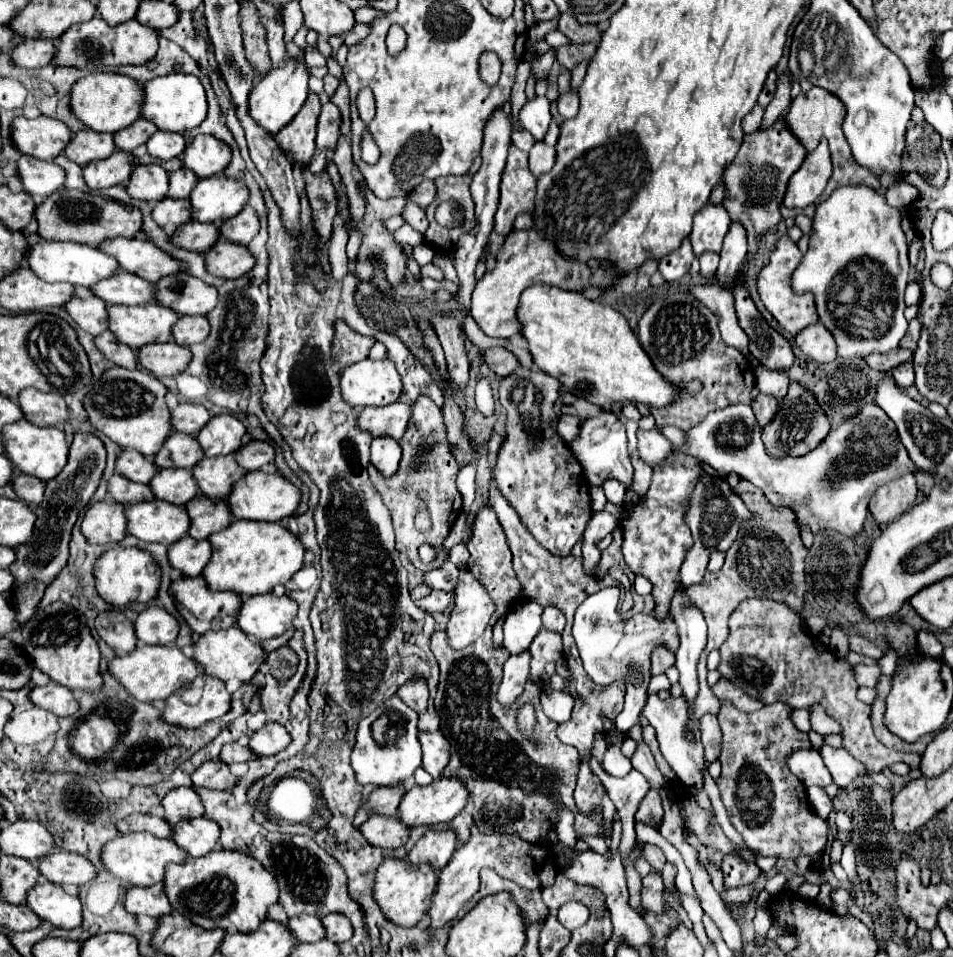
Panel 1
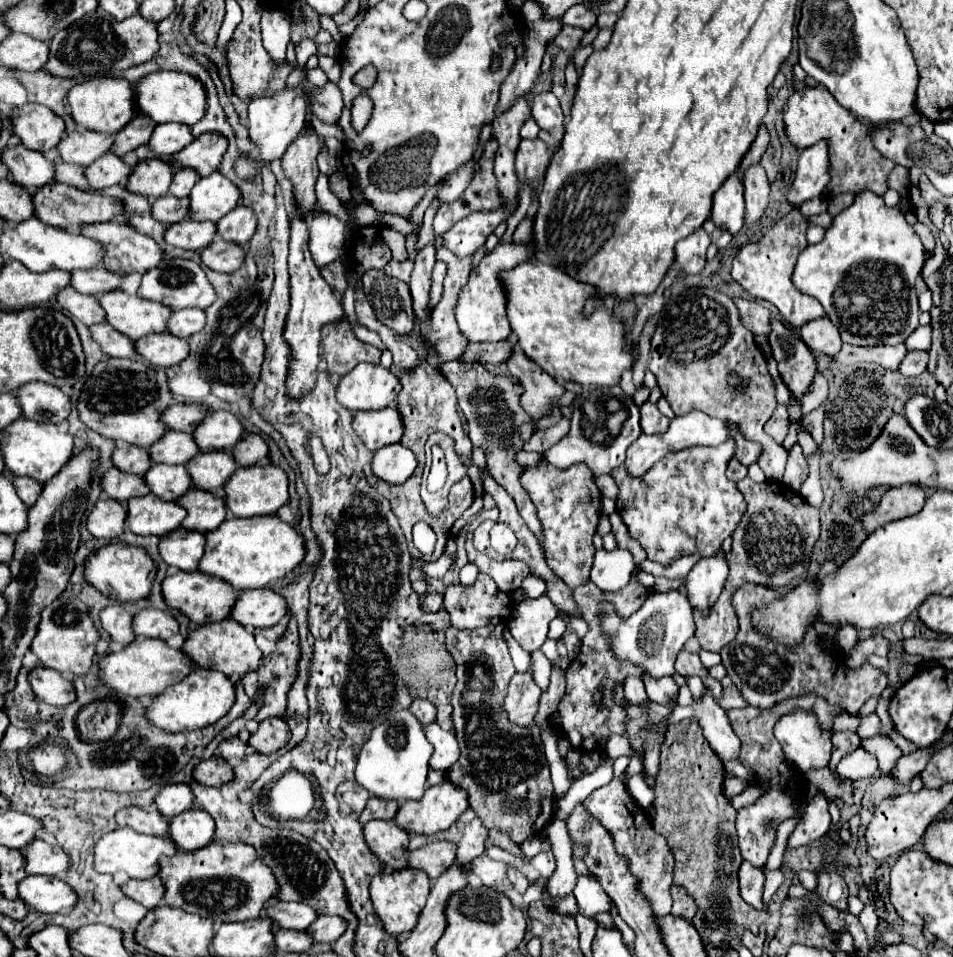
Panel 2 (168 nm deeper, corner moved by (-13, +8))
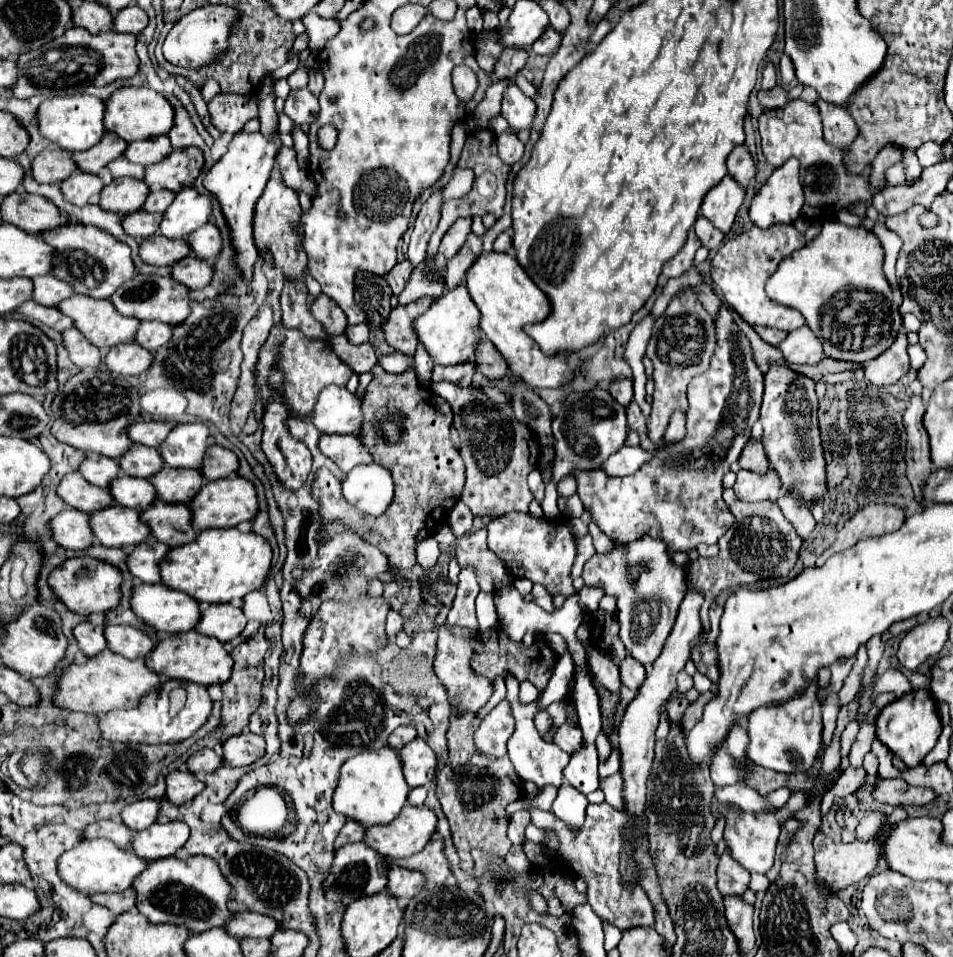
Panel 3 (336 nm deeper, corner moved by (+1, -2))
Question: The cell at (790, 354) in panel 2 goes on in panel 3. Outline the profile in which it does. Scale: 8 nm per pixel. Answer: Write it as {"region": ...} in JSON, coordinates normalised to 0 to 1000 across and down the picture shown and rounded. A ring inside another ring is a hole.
{"region":[[[808,380],[802,393],[802,420],[797,439],[802,445],[802,468],[808,487],[816,491],[821,512],[833,512],[844,522],[858,522],[865,514],[865,472],[858,449],[858,416],[854,410],[854,397],[829,387],[825,380]]]}

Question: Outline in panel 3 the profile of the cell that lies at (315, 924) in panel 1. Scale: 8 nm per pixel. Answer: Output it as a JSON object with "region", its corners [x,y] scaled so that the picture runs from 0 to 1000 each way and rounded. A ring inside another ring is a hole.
{"region":[[[242,940],[239,948],[246,953],[246,959],[237,966],[237,972],[248,980],[283,980],[294,970],[292,961],[283,961],[283,957],[262,953],[256,945],[247,940]]]}

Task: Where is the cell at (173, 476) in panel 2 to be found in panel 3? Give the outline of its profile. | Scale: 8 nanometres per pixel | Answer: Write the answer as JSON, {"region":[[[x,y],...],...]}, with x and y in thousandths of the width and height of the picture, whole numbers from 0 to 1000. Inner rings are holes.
{"region":[[[126,495],[115,506],[115,514],[124,527],[141,531],[141,533],[153,533],[164,520],[162,508],[157,508],[155,502],[136,499],[132,495]]]}

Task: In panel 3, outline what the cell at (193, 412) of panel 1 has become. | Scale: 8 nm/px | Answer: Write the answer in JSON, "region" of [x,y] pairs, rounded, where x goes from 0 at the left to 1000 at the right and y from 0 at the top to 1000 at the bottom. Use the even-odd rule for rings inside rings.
{"region":[[[147,439],[136,447],[136,458],[143,464],[166,468],[166,464],[170,464],[170,460],[174,460],[174,456],[178,454],[180,445],[183,445],[183,441],[162,441],[162,439],[153,441],[153,439]]]}

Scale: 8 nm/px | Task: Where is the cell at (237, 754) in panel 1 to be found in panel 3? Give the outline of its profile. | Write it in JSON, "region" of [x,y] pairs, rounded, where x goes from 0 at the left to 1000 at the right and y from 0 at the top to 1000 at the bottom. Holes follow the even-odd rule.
{"region":[[[214,782],[214,784],[208,784],[206,788],[201,788],[197,792],[197,805],[204,807],[204,809],[220,809],[225,807],[231,798],[233,798],[233,790],[227,788],[225,784],[220,782]]]}

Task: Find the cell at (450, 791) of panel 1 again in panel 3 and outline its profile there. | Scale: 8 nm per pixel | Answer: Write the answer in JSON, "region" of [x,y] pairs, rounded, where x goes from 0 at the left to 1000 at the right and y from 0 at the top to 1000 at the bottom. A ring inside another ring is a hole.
{"region":[[[424,840],[411,861],[386,865],[382,880],[403,897],[428,897],[451,880],[458,861],[460,855],[451,844]]]}

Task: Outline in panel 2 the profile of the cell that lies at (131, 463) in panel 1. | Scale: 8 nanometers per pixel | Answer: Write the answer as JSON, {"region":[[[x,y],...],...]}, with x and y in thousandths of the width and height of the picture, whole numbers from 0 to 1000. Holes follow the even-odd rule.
{"region":[[[122,462],[122,470],[118,472],[118,485],[120,489],[149,497],[151,491],[155,491],[155,472],[145,466],[134,466],[132,462]]]}

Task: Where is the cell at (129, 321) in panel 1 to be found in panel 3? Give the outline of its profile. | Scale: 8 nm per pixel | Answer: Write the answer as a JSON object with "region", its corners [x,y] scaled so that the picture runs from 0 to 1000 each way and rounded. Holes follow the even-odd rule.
{"region":[[[94,309],[69,311],[61,322],[73,330],[80,343],[105,366],[118,364],[120,359],[141,357],[141,347],[145,347],[147,334],[126,330],[115,318],[115,313],[103,313]]]}

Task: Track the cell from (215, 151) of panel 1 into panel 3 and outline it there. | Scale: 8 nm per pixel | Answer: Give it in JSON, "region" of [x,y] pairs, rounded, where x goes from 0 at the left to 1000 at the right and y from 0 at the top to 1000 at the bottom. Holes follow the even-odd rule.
{"region":[[[195,155],[195,157],[183,157],[174,167],[168,167],[166,171],[157,171],[151,182],[151,190],[157,196],[174,196],[187,201],[189,196],[201,194],[206,184],[210,182],[214,173],[214,163],[210,155]]]}

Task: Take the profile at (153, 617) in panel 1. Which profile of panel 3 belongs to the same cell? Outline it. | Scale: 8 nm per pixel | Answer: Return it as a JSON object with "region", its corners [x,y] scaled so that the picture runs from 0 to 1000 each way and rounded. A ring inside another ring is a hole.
{"region":[[[111,654],[113,677],[132,688],[153,688],[162,679],[159,667],[141,654]]]}

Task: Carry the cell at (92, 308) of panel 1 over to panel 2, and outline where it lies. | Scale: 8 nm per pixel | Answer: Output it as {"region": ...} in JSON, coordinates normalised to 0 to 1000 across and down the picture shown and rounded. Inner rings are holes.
{"region":[[[73,299],[63,303],[59,307],[61,318],[71,324],[78,332],[88,336],[90,341],[97,341],[101,336],[109,334],[109,324],[105,324],[105,318],[101,316],[101,309],[90,309],[90,307],[80,307]]]}

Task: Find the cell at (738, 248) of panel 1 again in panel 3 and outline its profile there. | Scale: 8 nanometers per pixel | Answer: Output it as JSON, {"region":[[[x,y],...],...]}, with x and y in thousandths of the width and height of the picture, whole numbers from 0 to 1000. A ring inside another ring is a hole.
{"region":[[[774,153],[766,159],[766,163],[764,163],[764,182],[770,184],[770,188],[774,188],[774,192],[779,192],[781,196],[785,196],[785,190],[791,186],[793,176],[791,176],[789,163],[785,161],[785,157],[781,153]]]}

